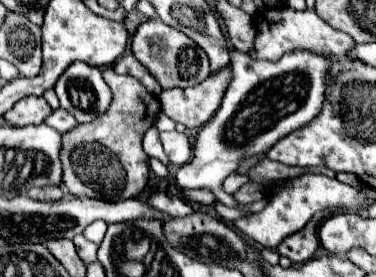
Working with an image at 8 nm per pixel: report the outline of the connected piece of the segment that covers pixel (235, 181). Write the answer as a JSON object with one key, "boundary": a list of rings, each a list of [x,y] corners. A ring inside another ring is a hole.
{"boundary":[[[229,175],[225,181],[223,181],[223,191],[230,195],[234,194],[244,183],[249,181],[247,175]]]}

